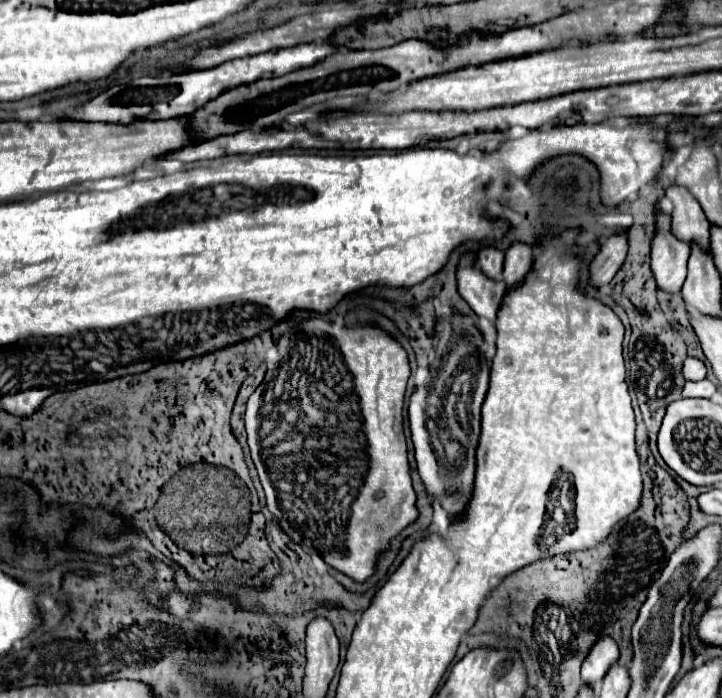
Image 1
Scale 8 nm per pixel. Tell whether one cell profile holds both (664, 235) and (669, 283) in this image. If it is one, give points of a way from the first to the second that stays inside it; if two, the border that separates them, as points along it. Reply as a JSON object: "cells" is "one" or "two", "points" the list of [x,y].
{"cells":"one","points":[[665,283]]}

